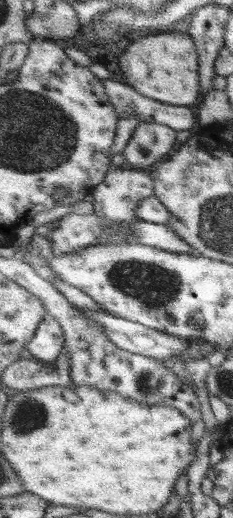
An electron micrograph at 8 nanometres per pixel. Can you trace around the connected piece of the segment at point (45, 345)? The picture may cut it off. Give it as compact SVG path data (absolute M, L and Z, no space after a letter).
M49 313L45 314L27 350L37 361L50 364L55 362L65 347L65 333L60 320Z

